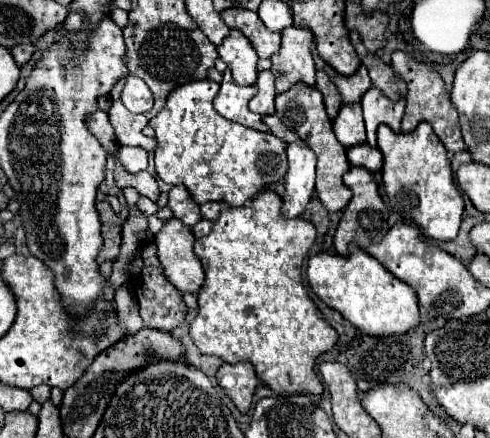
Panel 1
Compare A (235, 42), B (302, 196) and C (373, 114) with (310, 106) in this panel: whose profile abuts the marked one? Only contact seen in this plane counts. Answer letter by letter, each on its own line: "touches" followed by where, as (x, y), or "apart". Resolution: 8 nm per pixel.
A: apart
B: touches (316, 163)
C: apart

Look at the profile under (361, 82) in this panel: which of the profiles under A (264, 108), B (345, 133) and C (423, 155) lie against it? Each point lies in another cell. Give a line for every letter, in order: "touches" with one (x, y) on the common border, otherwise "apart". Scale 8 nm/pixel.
A: apart
B: touches (351, 103)
C: apart

